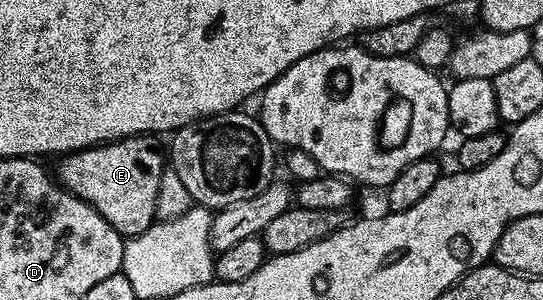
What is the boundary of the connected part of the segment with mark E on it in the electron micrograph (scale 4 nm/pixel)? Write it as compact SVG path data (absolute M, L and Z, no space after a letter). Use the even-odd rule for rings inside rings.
M135 136L73 151L59 161L57 177L67 190L96 207L119 234L142 234L158 218L156 198L162 174L168 168L167 159L162 159L162 150L154 142L150 136Z

